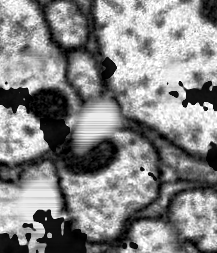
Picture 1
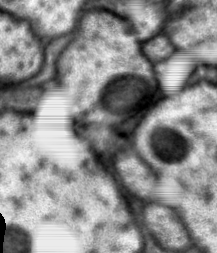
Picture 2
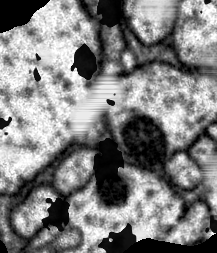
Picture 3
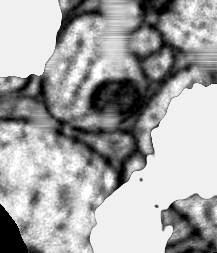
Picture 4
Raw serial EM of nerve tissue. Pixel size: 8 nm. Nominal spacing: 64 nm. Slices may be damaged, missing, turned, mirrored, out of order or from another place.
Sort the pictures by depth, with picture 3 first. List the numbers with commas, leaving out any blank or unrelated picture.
3, 1, 2, 4

